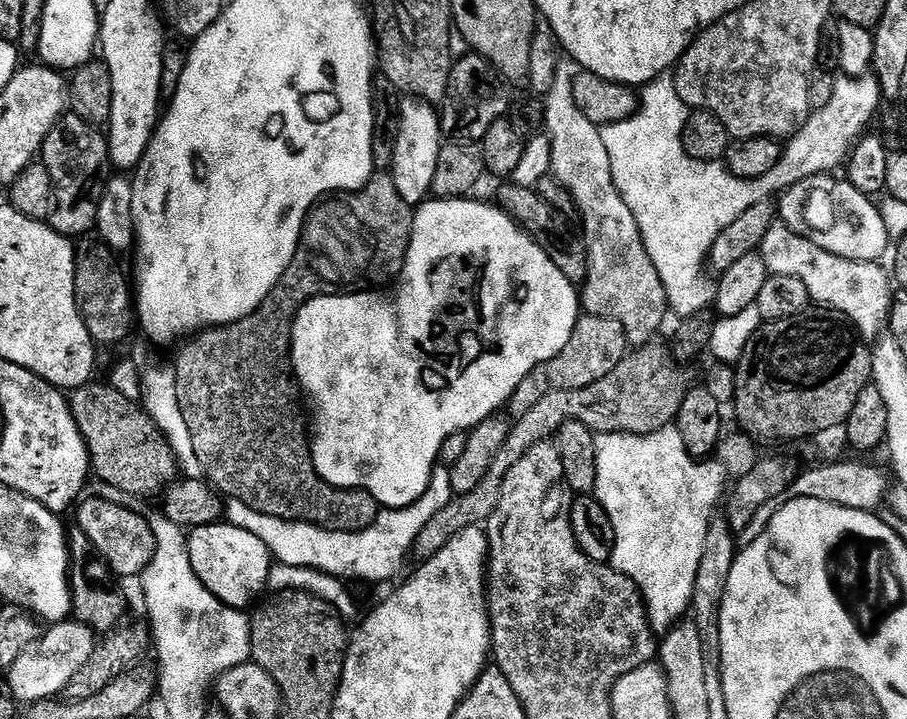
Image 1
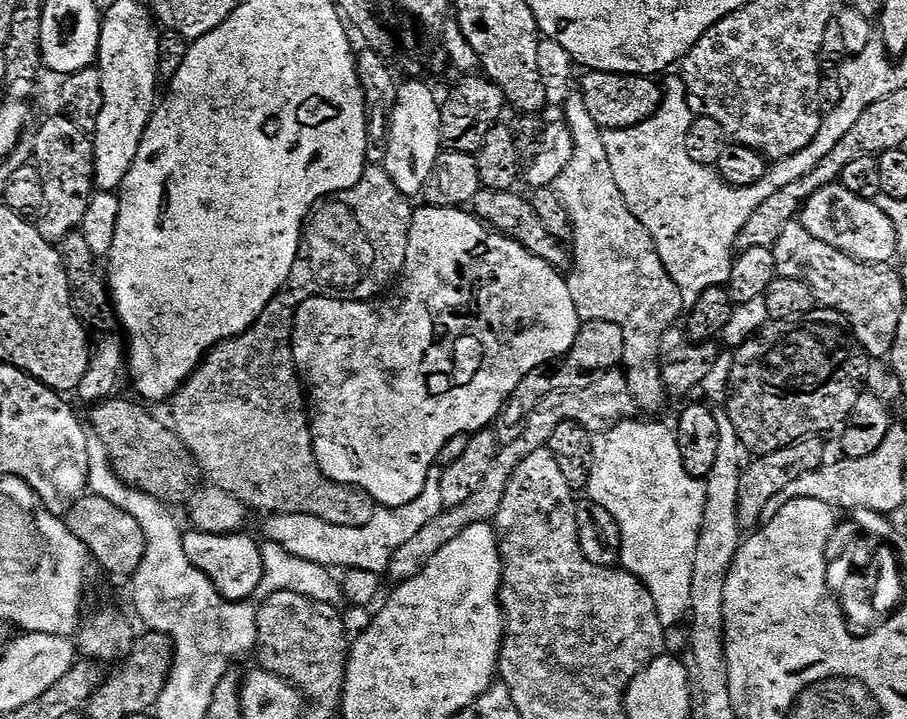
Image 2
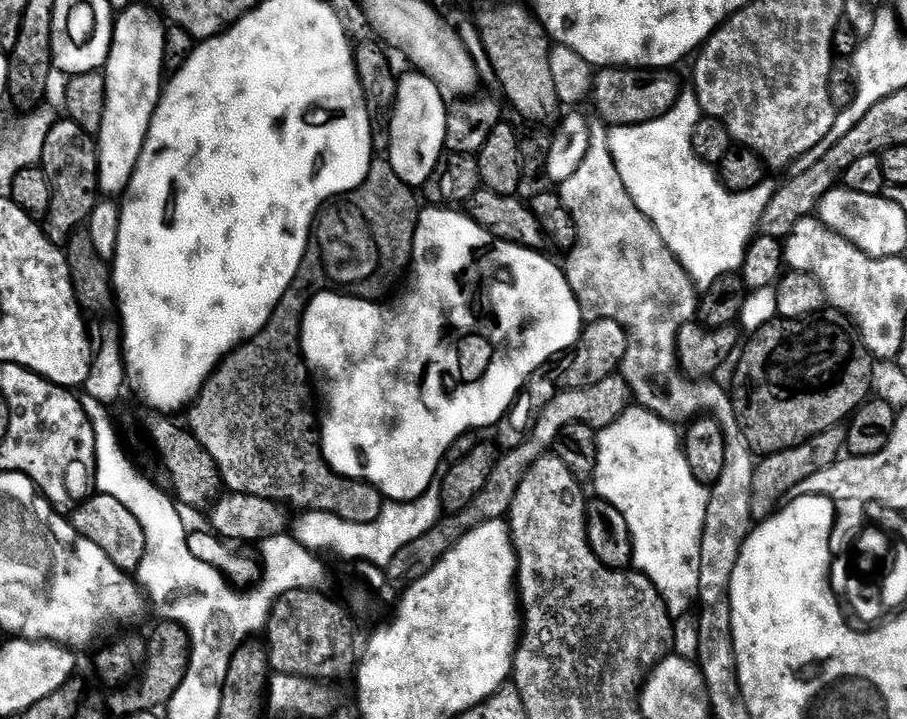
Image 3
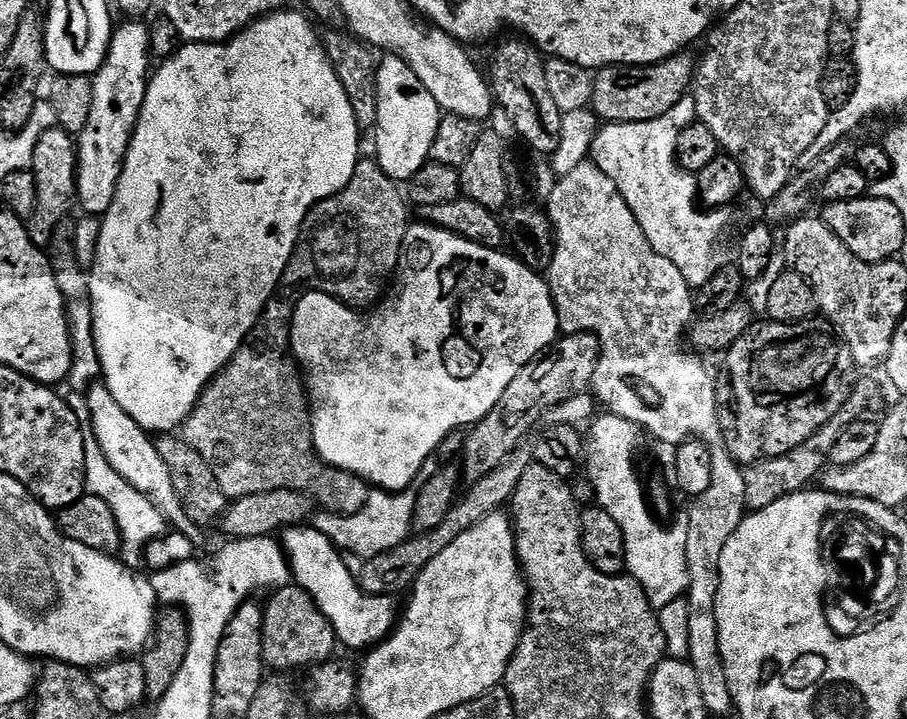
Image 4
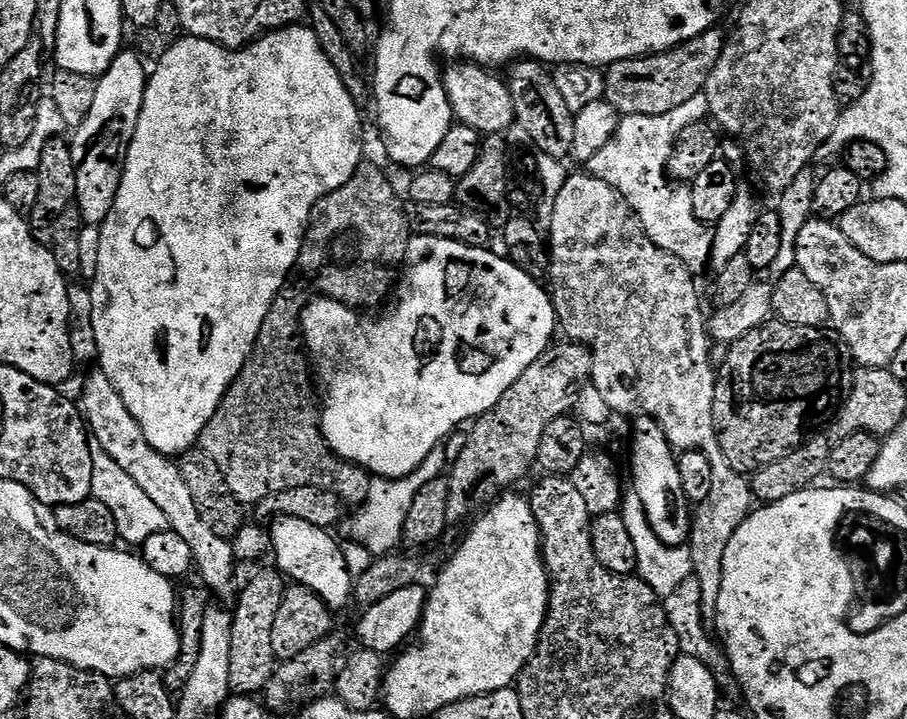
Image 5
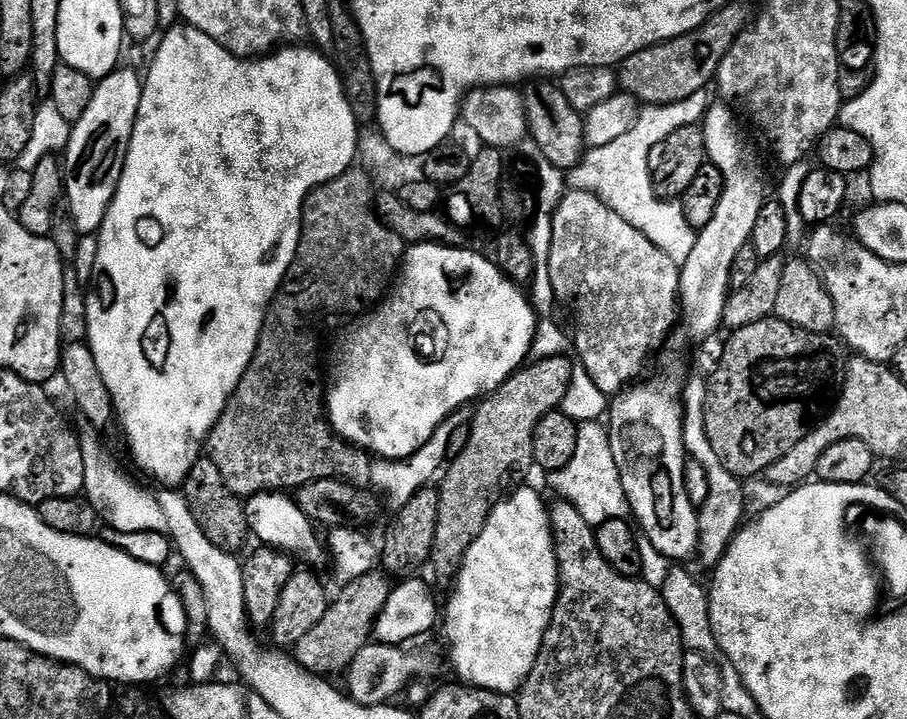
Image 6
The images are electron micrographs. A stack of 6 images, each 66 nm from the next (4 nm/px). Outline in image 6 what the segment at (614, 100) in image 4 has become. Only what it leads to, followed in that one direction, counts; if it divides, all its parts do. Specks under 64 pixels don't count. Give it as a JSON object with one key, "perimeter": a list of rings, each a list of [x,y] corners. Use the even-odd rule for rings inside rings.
{"perimeter":[[[730,2],[690,34],[682,34],[626,58],[618,66],[619,91],[623,95],[635,97],[644,106],[682,102],[705,91],[715,81],[722,58],[726,58],[732,43],[739,40],[749,20],[750,12],[748,16],[742,5]]]}

